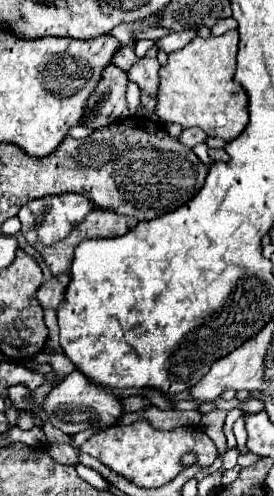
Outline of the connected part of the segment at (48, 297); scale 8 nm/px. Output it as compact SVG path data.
M62 273L62 275L56 275L50 281L42 283L42 287L38 289L38 295L36 295L38 301L40 301L40 305L56 309L58 303L62 301L62 297L64 297L64 289L66 289L68 281L70 281L70 275Z

